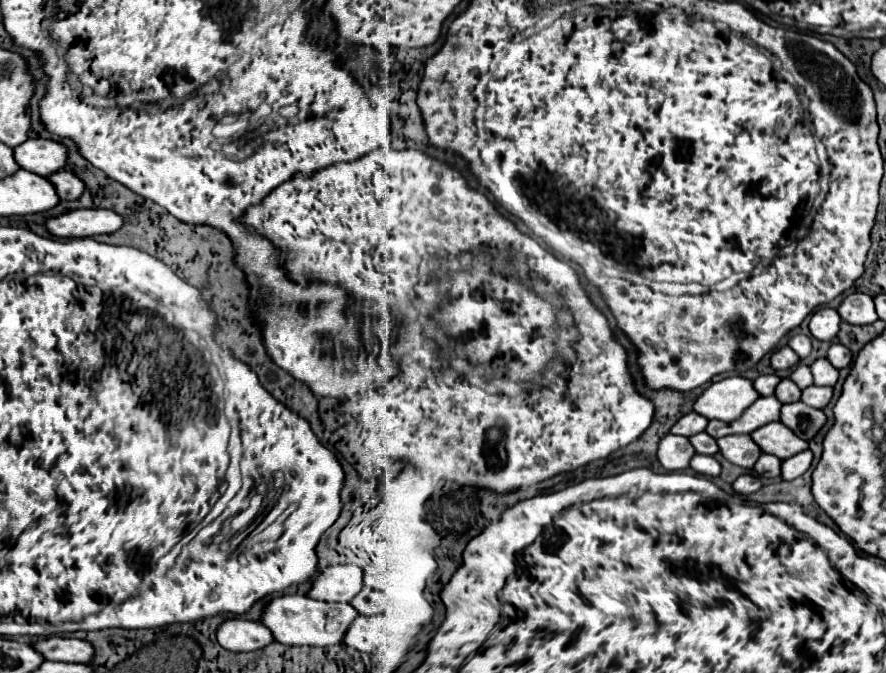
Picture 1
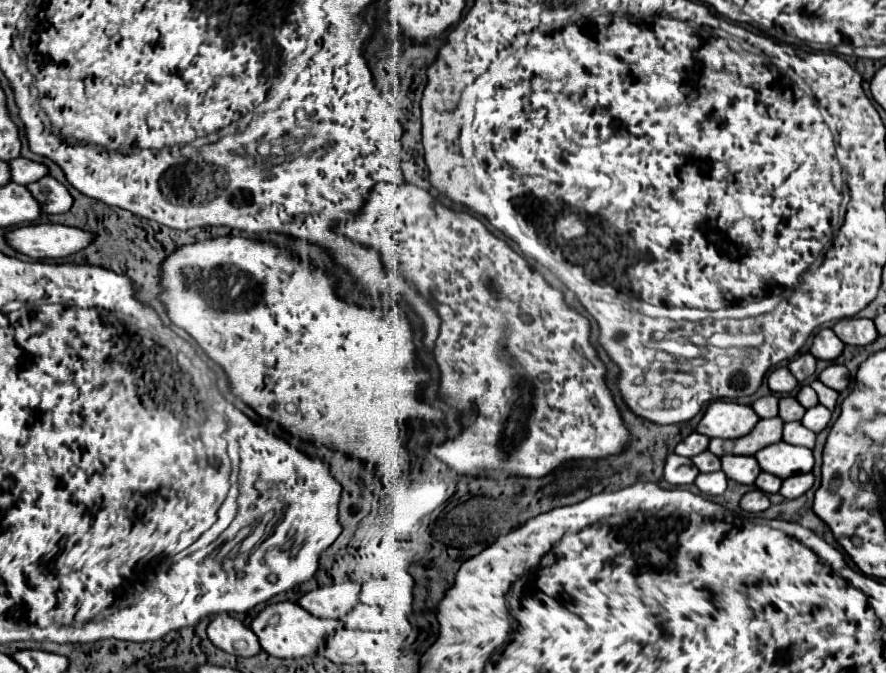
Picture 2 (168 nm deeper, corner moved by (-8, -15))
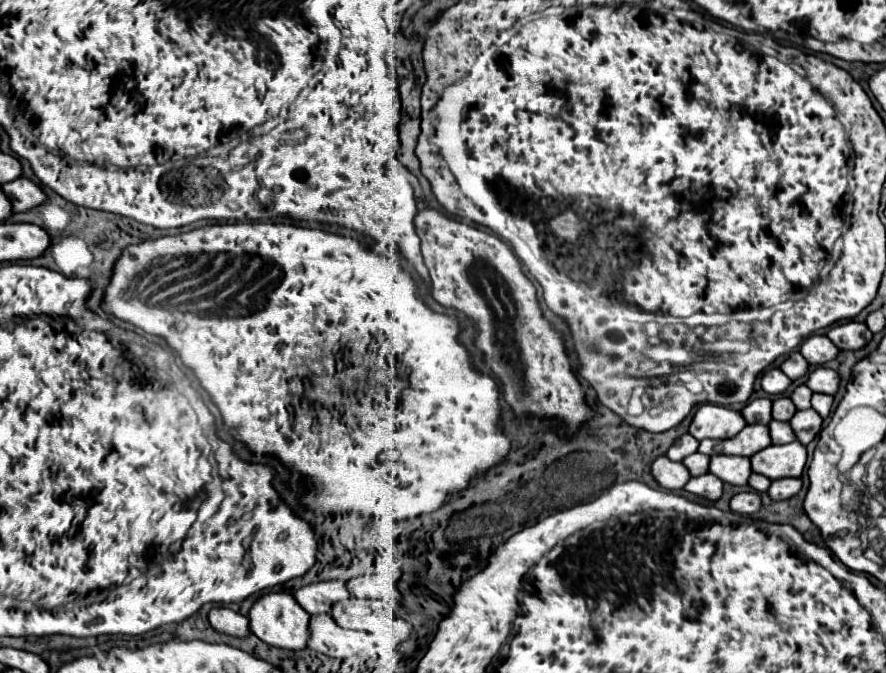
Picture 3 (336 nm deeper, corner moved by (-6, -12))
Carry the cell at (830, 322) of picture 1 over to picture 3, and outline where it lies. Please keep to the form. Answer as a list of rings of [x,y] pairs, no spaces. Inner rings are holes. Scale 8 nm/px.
[[[815,334],[815,336],[809,336],[803,346],[801,346],[801,354],[805,356],[805,360],[813,366],[821,366],[829,360],[833,360],[837,354],[839,354],[839,348],[827,338],[827,336],[821,336],[821,334]]]

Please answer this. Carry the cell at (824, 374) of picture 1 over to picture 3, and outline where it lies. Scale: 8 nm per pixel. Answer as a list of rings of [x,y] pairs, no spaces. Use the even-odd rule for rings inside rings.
[[[815,392],[813,398],[811,398],[811,406],[813,406],[823,418],[829,416],[831,404],[833,404],[833,396],[829,396],[829,394],[819,394],[819,392]]]

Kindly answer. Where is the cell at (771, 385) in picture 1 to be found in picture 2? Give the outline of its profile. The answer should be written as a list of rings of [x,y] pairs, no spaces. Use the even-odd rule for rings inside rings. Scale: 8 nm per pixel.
[[[769,395],[769,397],[761,397],[753,403],[753,411],[761,417],[761,419],[769,419],[769,417],[775,417],[777,415],[777,403],[779,399],[775,395]]]

